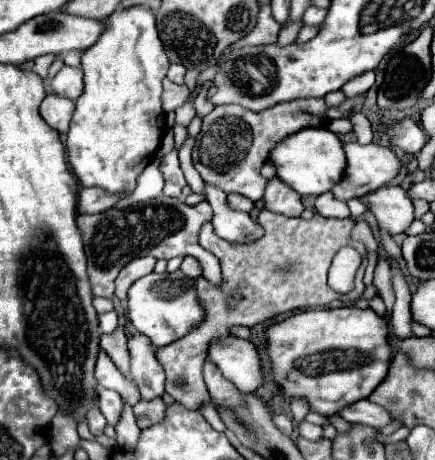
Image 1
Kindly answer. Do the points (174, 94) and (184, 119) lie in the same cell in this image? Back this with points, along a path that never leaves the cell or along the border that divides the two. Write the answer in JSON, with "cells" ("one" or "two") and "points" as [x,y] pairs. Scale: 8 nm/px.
{"cells":"two","points":[[175,111],[176,109],[184,105],[184,103],[187,101],[190,95]]}

